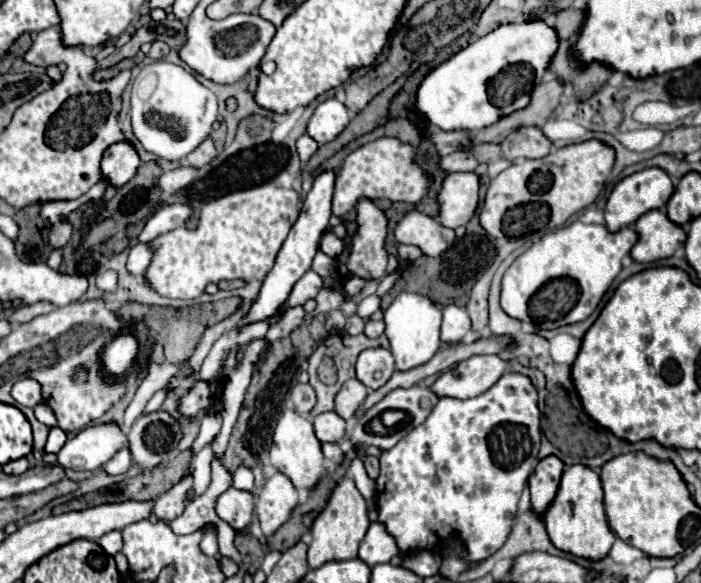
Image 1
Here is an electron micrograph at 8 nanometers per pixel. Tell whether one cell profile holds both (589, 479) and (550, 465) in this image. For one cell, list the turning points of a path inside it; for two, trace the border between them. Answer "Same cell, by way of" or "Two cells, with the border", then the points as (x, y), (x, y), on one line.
Two cells, with the border (543, 516), (559, 489), (565, 466)

